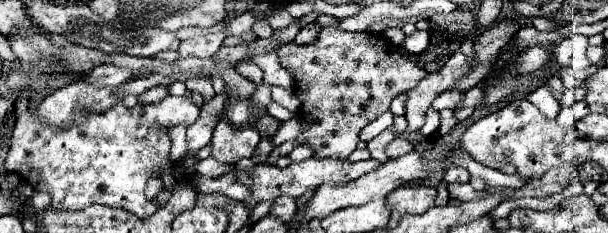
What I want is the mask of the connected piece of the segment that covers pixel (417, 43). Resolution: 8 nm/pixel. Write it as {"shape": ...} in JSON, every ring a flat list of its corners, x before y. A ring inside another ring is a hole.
{"shape":[[416,30,414,34,406,36,406,40,402,42,402,46,404,46,410,54,420,54,420,52,426,50,428,42,430,42,430,34,428,34,428,32,420,32,420,30]]}

